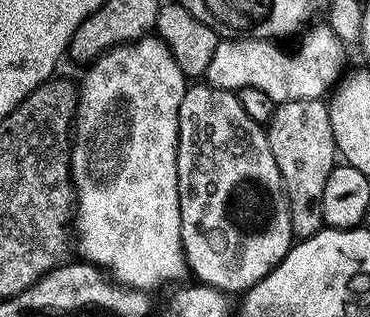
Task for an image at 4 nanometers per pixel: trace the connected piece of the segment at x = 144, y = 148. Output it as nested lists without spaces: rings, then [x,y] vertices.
[[[154,34],[145,35],[134,43],[122,43],[109,49],[100,59],[86,68],[83,84],[78,84],[79,103],[75,106],[75,121],[71,141],[71,183],[75,187],[75,209],[73,212],[73,239],[84,260],[109,273],[110,278],[125,287],[134,287],[137,291],[154,292],[154,287],[163,287],[166,283],[175,285],[184,274],[188,274],[187,258],[181,245],[181,209],[179,208],[179,186],[177,185],[177,141],[179,140],[179,110],[181,97],[185,97],[189,80],[181,73],[173,53],[162,39]]]

